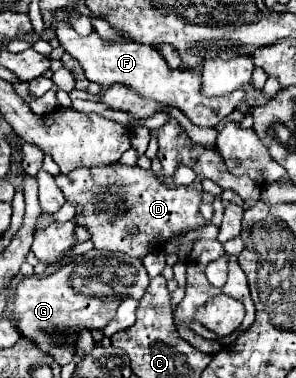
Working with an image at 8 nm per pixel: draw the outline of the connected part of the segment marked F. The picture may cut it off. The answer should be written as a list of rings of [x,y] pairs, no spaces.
[[[65,20],[55,22],[55,34],[65,52],[69,52],[81,64],[89,82],[97,82],[103,88],[109,88],[113,84],[125,84],[143,94],[145,98],[167,102],[169,106],[179,108],[197,126],[217,126],[219,120],[231,114],[243,100],[241,90],[221,98],[201,96],[201,74],[197,70],[169,70],[165,58],[157,50],[151,50],[151,46],[137,42],[109,42],[103,40],[95,30],[89,36],[81,36]]]

